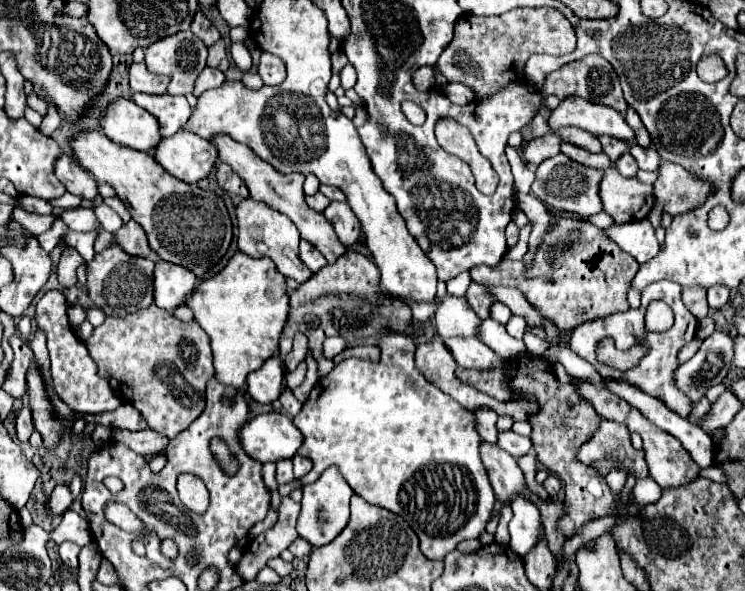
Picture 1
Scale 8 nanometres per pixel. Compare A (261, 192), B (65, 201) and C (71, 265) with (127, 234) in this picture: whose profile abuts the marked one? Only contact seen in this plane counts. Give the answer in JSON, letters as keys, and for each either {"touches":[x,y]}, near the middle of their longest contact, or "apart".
{"A":"apart","B":"apart","C":"apart"}

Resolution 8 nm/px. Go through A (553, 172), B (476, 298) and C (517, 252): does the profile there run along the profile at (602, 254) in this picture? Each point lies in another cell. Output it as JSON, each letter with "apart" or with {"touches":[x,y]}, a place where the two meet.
{"A":{"touches":[570,214]},"B":{"touches":[480,284]},"C":{"touches":[512,260]}}

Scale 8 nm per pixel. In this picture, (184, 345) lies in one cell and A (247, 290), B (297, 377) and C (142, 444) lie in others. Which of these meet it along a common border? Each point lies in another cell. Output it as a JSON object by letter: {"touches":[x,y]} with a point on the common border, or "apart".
{"A":{"touches":[210,344]},"B":"apart","C":{"touches":[159,433]}}

